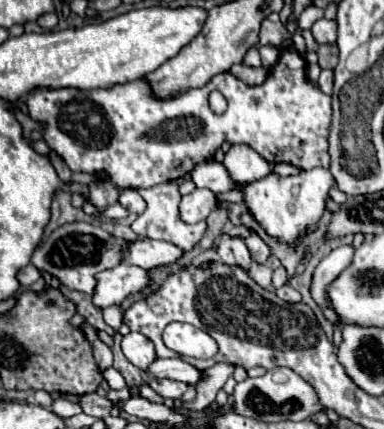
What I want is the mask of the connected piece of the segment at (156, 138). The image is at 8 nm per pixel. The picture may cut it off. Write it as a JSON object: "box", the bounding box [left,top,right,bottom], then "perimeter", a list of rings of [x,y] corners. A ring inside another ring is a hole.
{"box":[27,49,331,189],"perimeter":[[[283,49],[279,61],[269,69],[269,75],[263,85],[243,85],[229,71],[215,75],[205,87],[189,89],[187,93],[175,99],[157,99],[145,79],[137,79],[127,85],[115,85],[113,89],[93,89],[81,91],[73,87],[47,89],[37,87],[27,95],[29,115],[33,121],[45,121],[47,129],[43,137],[47,145],[57,151],[57,155],[69,165],[71,171],[101,171],[111,183],[121,189],[127,187],[155,187],[185,175],[187,161],[191,167],[211,161],[215,151],[227,141],[231,145],[245,143],[255,149],[269,163],[291,163],[301,169],[329,167],[329,125],[331,125],[331,95],[319,91],[319,85],[313,85],[307,79],[307,61],[291,49]],[[217,89],[227,99],[227,111],[215,115],[209,109],[209,93]]]}

